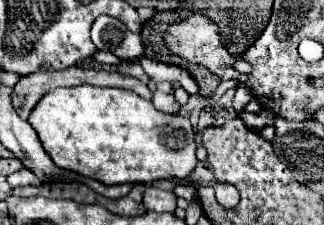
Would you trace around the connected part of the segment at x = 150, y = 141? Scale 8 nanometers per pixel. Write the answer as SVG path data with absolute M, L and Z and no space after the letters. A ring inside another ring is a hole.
M69 86L47 92L41 102L29 114L29 124L37 132L45 152L51 160L65 170L77 172L87 178L95 178L107 186L127 184L127 182L155 182L155 180L183 180L197 164L195 158L195 132L187 118L165 116L157 112L155 106L135 92L121 88L99 88L99 86Z

